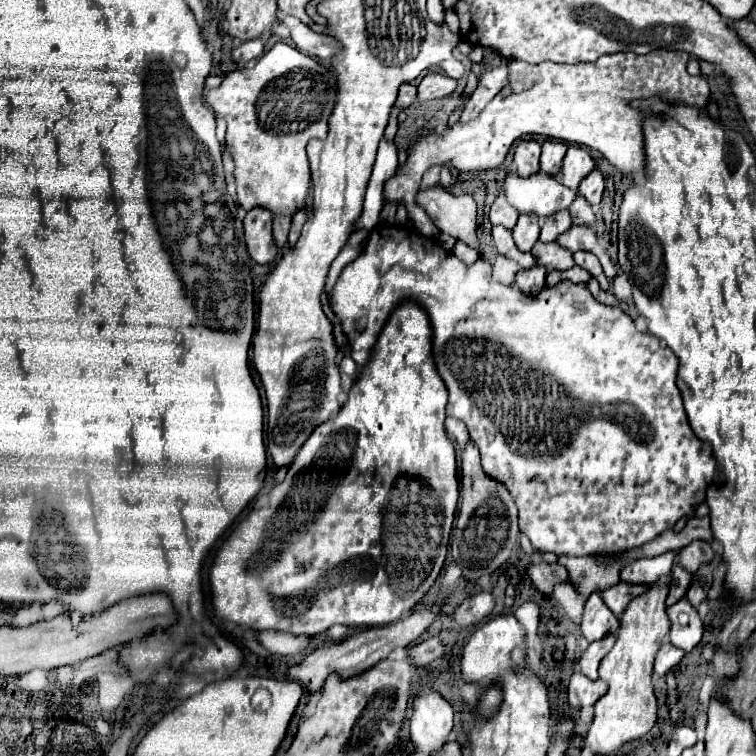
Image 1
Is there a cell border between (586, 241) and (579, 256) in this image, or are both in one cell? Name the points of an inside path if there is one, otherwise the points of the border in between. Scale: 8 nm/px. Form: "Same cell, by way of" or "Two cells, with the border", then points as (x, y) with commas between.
Two cells, with the border (573, 254), (576, 251), (582, 250), (589, 251), (590, 253), (596, 255), (596, 257), (600, 260), (602, 269), (604, 270), (606, 277), (612, 282)

